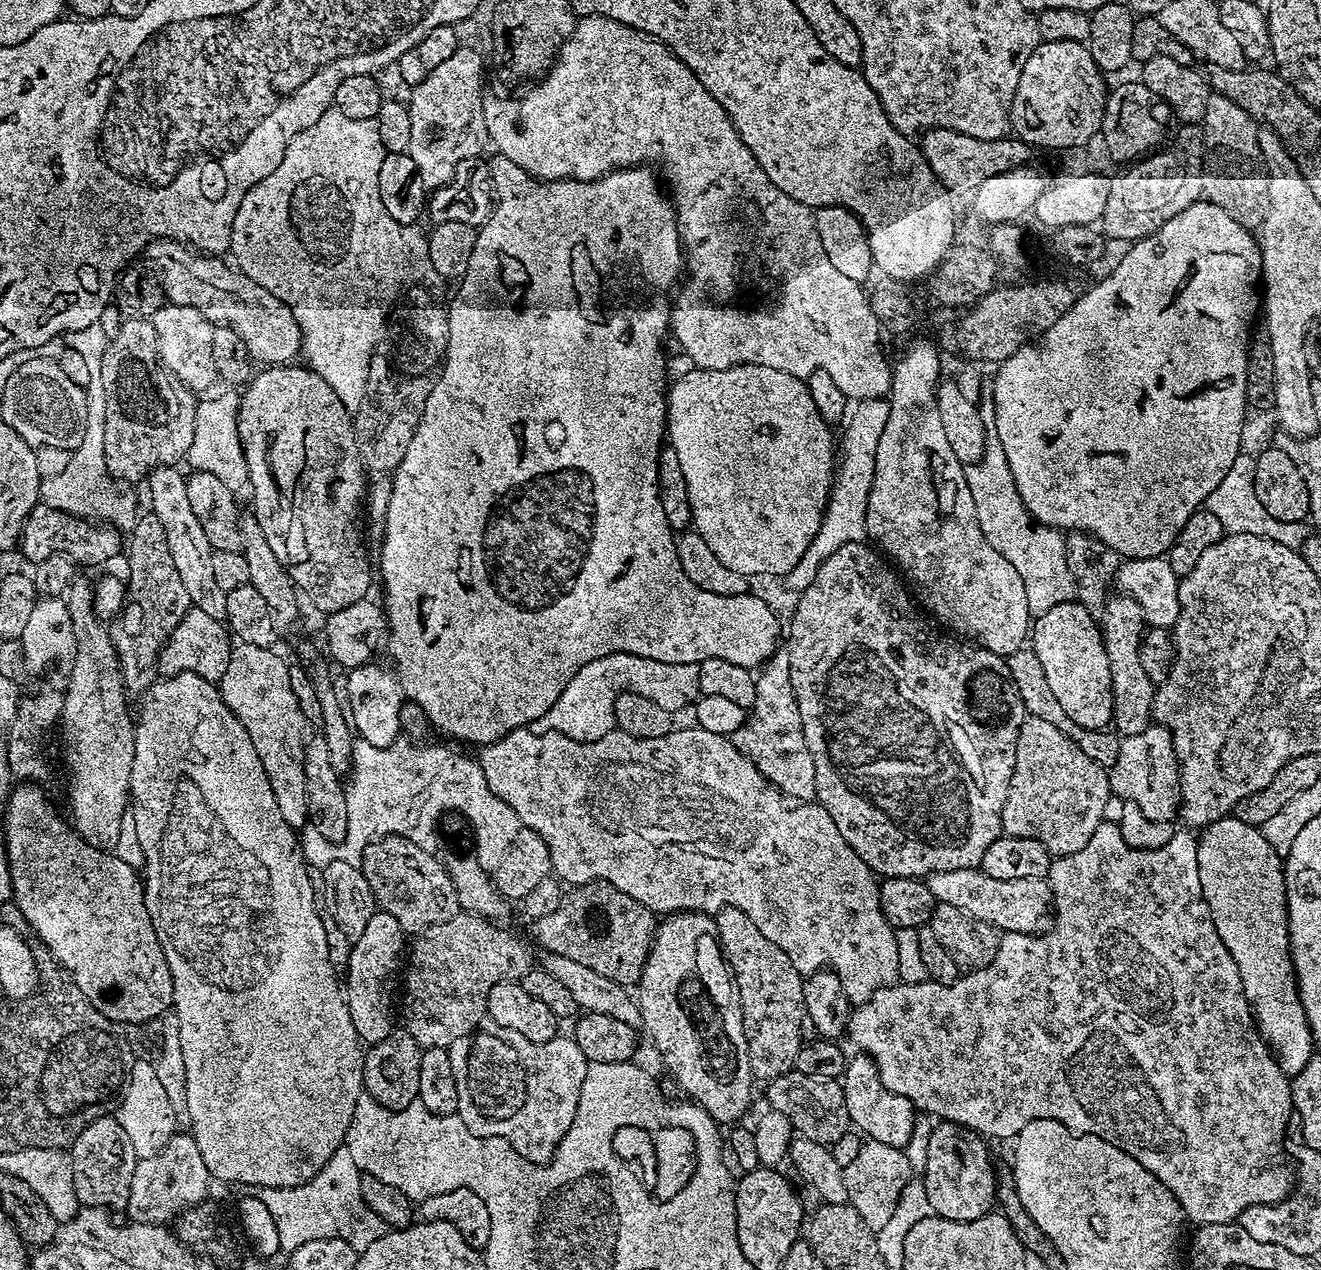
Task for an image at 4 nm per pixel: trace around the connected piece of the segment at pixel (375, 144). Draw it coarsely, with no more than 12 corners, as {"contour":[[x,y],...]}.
{"contour":[[335,106],[234,214],[350,410],[428,236],[386,214],[375,120]]}

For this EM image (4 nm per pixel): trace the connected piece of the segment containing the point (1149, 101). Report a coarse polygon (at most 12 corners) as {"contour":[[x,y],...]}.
{"contour":[[1142,82],[1109,91],[1100,124],[1109,154],[1159,149],[1170,106]]}

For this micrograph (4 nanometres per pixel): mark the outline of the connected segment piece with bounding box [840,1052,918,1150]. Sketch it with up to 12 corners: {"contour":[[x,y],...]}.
{"contour":[[868,1054],[840,1081],[853,1127],[904,1150],[918,1117]]}

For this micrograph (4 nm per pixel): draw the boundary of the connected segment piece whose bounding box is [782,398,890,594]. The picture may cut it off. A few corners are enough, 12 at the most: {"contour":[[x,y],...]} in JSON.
{"contour":[[887,399],[855,405],[822,526],[782,577],[793,594],[838,546],[863,541]]}

